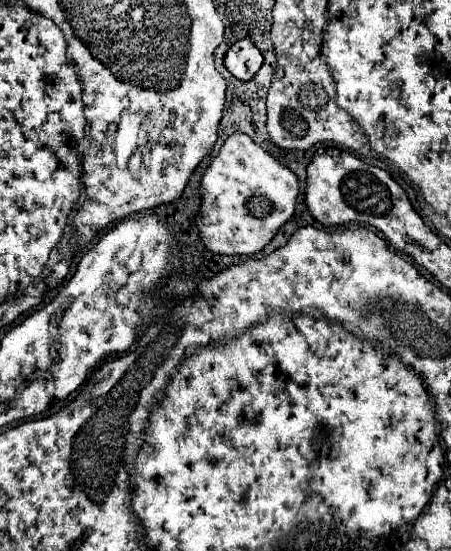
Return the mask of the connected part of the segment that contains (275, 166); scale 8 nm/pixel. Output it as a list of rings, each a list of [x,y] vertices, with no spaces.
[[[235,132],[225,140],[221,152],[201,178],[201,210],[197,212],[201,242],[213,254],[253,256],[293,216],[297,194],[297,176],[247,134]]]

